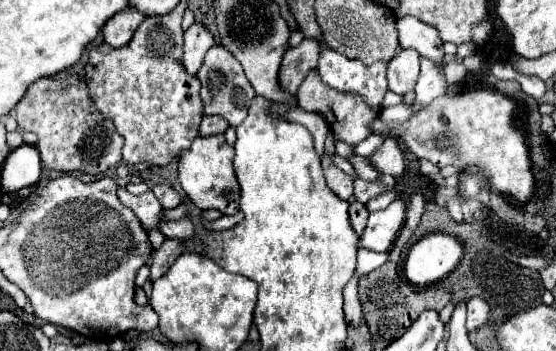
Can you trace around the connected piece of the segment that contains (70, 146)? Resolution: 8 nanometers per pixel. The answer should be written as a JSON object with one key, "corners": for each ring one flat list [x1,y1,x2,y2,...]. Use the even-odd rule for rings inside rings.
{"corners":[[74,73,62,79,38,79,30,87,26,97,16,105,16,121,20,129,38,135,36,149,48,169,102,175,122,161,124,139,122,135,118,135,114,123,110,123,110,119,96,111,94,101,88,93,86,77,82,75]]}

